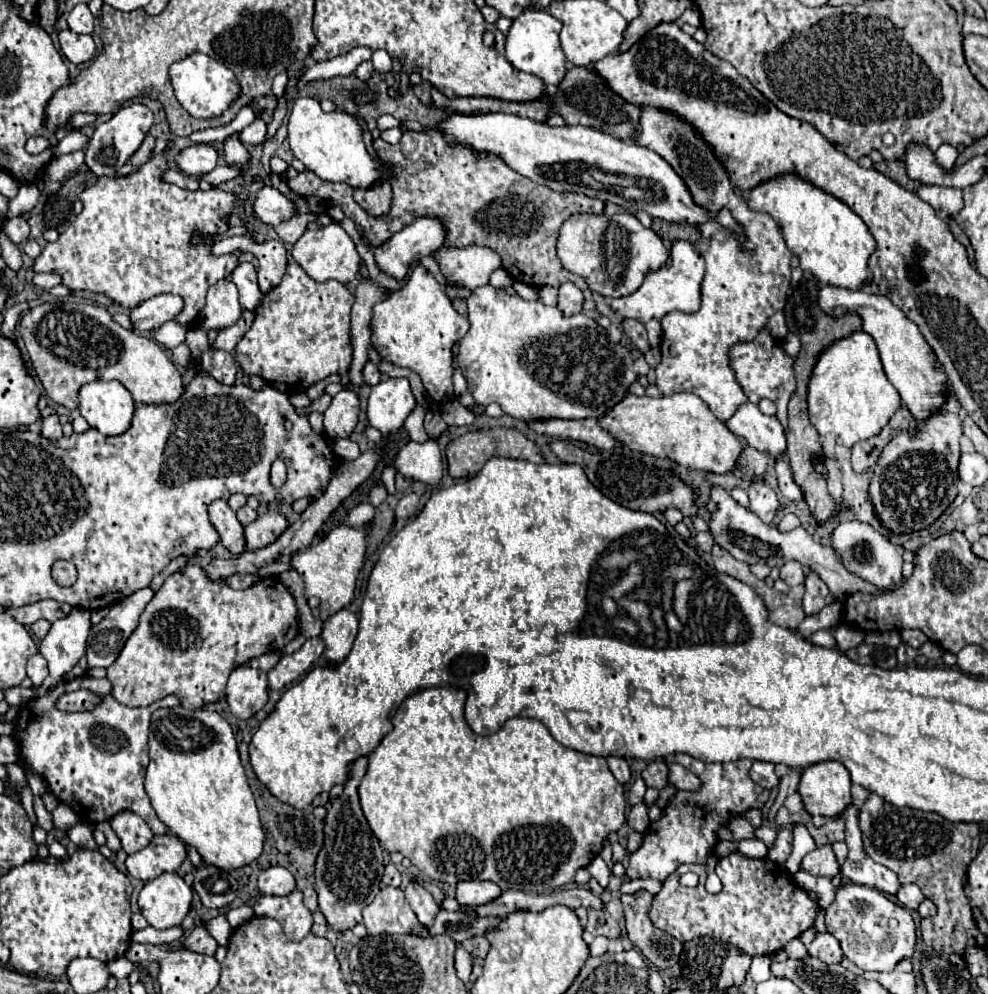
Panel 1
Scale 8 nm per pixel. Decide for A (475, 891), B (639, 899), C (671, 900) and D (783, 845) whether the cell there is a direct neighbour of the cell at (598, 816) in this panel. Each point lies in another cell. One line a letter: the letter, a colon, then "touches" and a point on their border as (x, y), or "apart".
A: touches (481, 880)
B: apart
C: apart
D: apart

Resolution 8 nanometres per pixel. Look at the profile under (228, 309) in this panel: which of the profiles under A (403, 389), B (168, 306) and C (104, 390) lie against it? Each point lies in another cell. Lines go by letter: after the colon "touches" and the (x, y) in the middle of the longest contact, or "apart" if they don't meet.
A: apart
B: apart
C: apart

